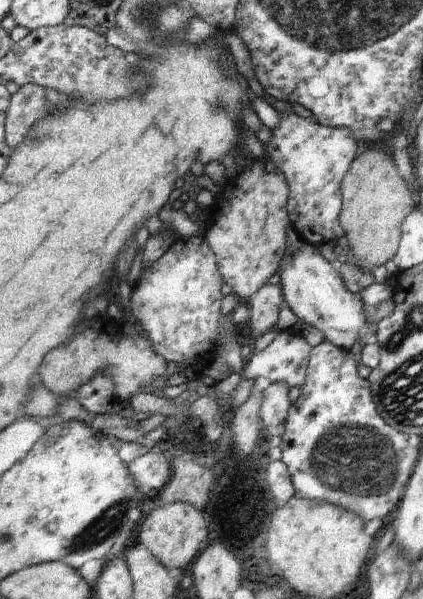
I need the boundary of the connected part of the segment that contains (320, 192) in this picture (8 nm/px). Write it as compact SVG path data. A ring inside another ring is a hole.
M290 111L278 112L279 122L270 130L269 141L263 144L264 161L283 175L288 186L285 210L289 226L301 242L319 246L330 240L344 241L344 230L338 223L342 198L340 180L350 162L359 153L351 131L343 127L326 127L312 118Z

